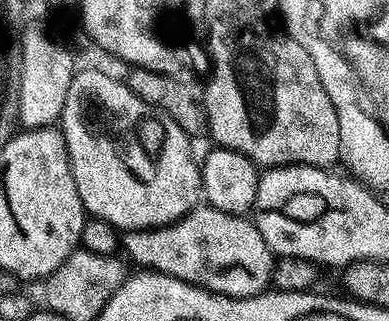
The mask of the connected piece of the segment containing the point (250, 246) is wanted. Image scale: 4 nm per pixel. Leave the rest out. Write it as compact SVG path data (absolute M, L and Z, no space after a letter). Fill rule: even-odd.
M197 205L188 212L187 215L176 220L174 223L167 223L165 227L147 227L145 231L125 231L122 235L122 251L129 260L133 259L137 264L137 268L145 271L157 271L163 275L174 277L178 281L184 281L195 287L201 287L203 291L211 291L214 295L229 295L235 299L245 299L251 295L259 295L271 284L272 281L272 264L274 262L274 252L268 248L266 241L262 237L262 233L256 227L255 222L251 218L242 215L231 215L230 213L222 213L218 209L207 205Z

